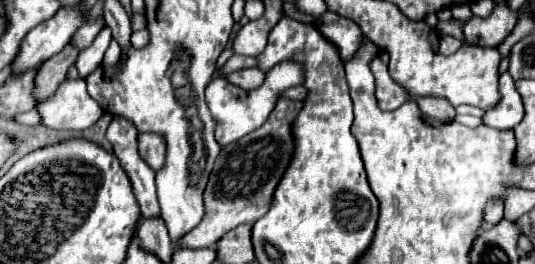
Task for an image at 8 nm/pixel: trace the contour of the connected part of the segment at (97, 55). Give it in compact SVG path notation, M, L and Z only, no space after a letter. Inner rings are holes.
M102 28L98 32L98 36L94 38L94 42L86 50L80 52L80 56L76 60L76 68L78 68L80 78L86 78L88 74L92 74L102 64L102 58L104 58L104 52L106 52L110 40L112 40L110 28Z

